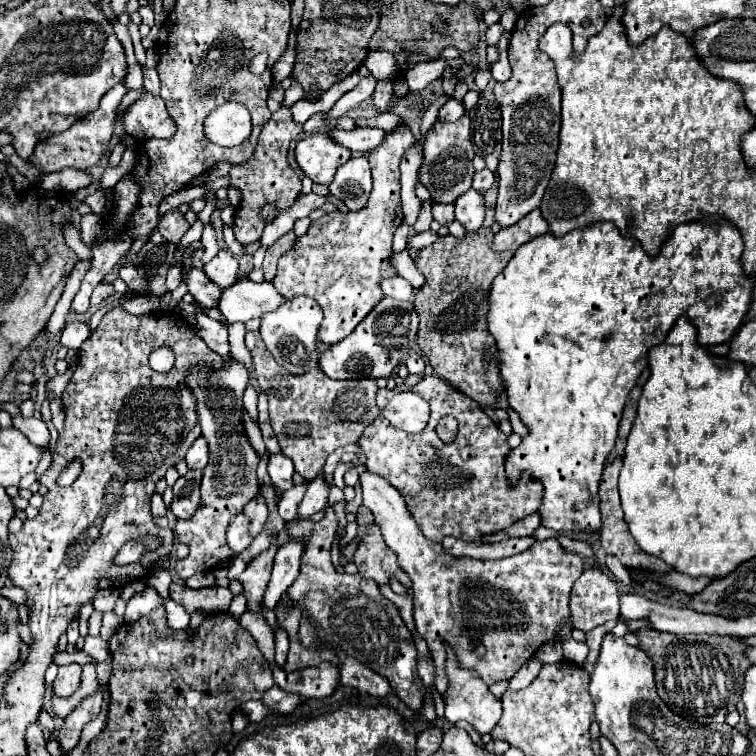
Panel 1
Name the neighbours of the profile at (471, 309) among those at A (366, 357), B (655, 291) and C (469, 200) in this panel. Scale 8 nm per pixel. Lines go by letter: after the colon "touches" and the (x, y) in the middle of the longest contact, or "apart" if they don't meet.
A: touches (418, 321)
B: touches (488, 328)
C: touches (473, 230)

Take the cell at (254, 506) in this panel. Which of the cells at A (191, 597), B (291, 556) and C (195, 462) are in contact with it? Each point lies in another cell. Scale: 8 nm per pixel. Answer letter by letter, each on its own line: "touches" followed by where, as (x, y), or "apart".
A: apart
B: apart
C: apart

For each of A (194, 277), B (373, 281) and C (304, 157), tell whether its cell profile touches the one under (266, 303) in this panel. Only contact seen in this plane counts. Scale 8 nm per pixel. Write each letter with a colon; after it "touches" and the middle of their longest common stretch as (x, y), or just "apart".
A: touches (218, 297)
B: touches (277, 289)
C: apart

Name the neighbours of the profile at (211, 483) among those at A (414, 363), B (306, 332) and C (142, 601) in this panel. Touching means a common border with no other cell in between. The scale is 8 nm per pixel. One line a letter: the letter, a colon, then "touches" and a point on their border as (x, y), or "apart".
A: apart
B: apart
C: apart

